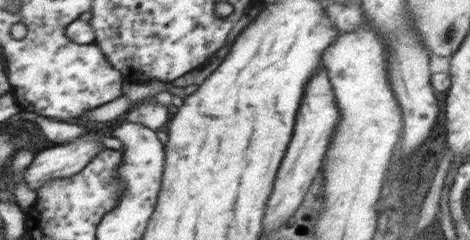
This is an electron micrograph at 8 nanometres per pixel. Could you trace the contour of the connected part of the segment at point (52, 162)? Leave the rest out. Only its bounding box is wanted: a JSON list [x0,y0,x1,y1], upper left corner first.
[21,136,105,190]

